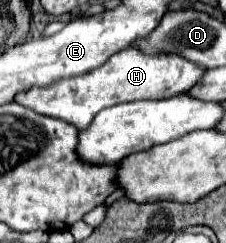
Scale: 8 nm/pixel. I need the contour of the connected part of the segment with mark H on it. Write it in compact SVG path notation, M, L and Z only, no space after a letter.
M126 48L100 70L92 70L92 74L82 74L76 78L66 78L56 82L56 86L46 86L46 88L30 88L26 92L16 94L16 104L36 110L36 114L44 114L50 118L60 118L78 130L84 130L90 126L92 118L108 106L122 104L122 102L132 102L132 100L146 100L146 98L172 98L176 94L186 92L192 88L196 82L200 82L204 70L198 68L196 64L180 58L180 56L146 56L136 48Z

